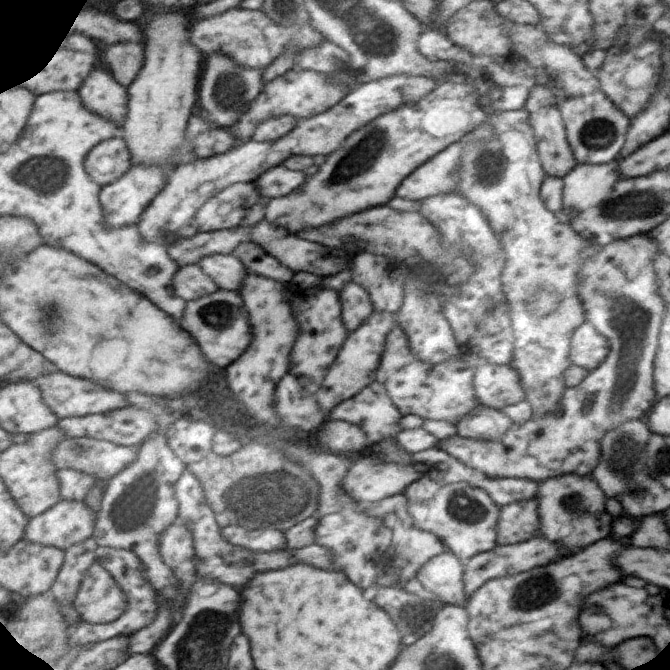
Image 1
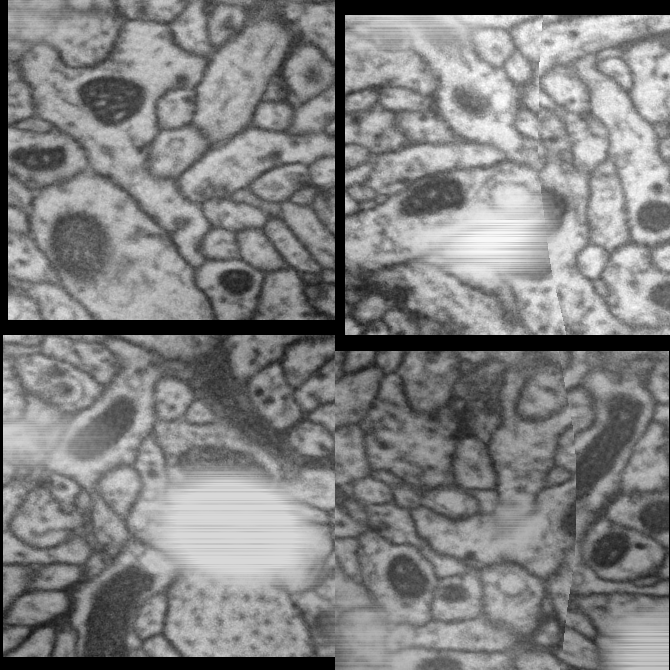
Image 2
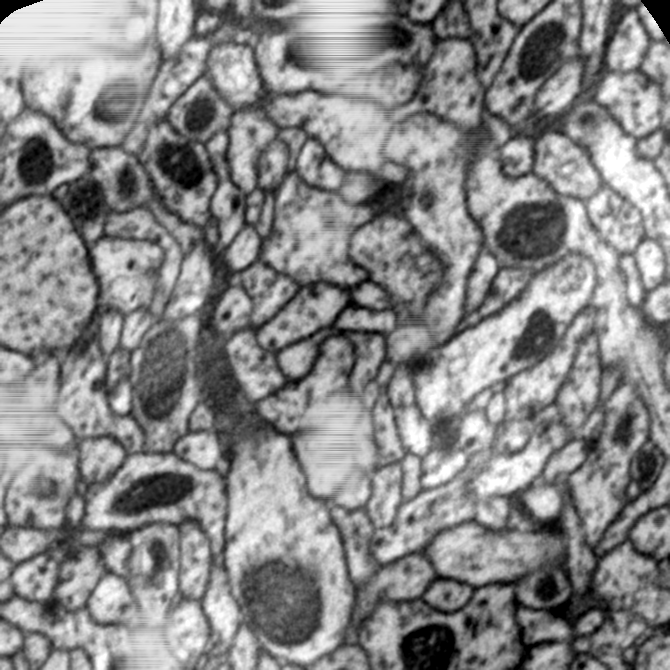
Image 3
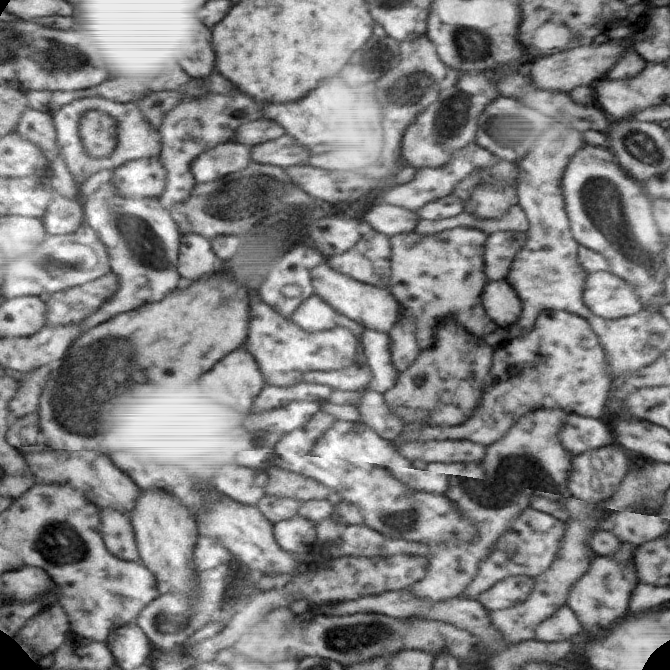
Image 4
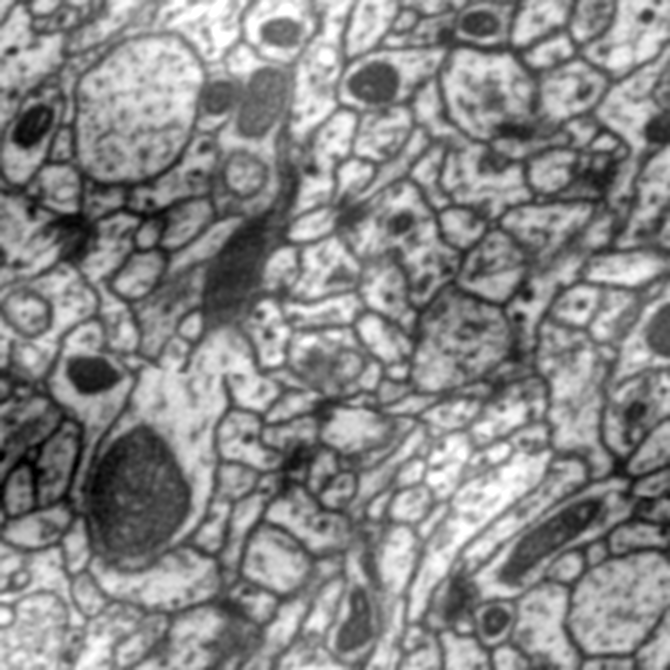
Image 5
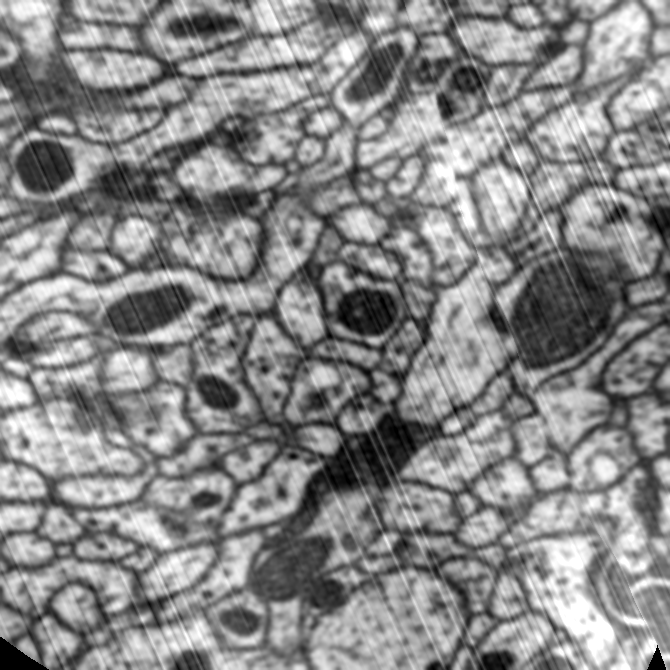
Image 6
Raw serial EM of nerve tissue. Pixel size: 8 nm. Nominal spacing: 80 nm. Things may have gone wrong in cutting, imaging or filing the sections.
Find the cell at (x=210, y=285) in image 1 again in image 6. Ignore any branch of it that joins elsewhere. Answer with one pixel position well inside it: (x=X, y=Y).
(x=495, y=264)

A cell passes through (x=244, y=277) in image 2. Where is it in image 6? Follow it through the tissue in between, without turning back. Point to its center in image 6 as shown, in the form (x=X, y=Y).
(x=453, y=255)

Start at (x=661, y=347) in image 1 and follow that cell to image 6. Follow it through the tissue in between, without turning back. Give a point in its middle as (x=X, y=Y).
(x=9, y=479)

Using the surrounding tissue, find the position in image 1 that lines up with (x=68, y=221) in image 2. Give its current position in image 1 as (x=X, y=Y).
(x=38, y=304)

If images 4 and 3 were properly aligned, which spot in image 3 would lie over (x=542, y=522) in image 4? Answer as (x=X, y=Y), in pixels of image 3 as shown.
(x=597, y=201)

